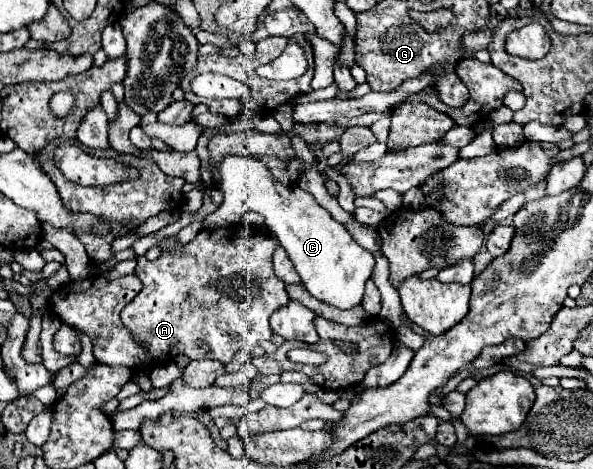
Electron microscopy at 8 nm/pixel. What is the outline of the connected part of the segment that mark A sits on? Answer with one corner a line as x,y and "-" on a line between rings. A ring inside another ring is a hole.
231,226
219,230
201,230
185,245
184,256
161,254
153,262
149,262
145,256
139,256
135,276
143,282
143,290
121,310
123,326
155,360
187,356
189,360
209,358
227,364
241,348
251,348
263,340
269,340
273,334
269,316
289,302
289,298
285,298
285,284
273,274
271,254
275,248
275,240
271,240
263,228
-
195,340
207,340
211,346
209,352
197,348

